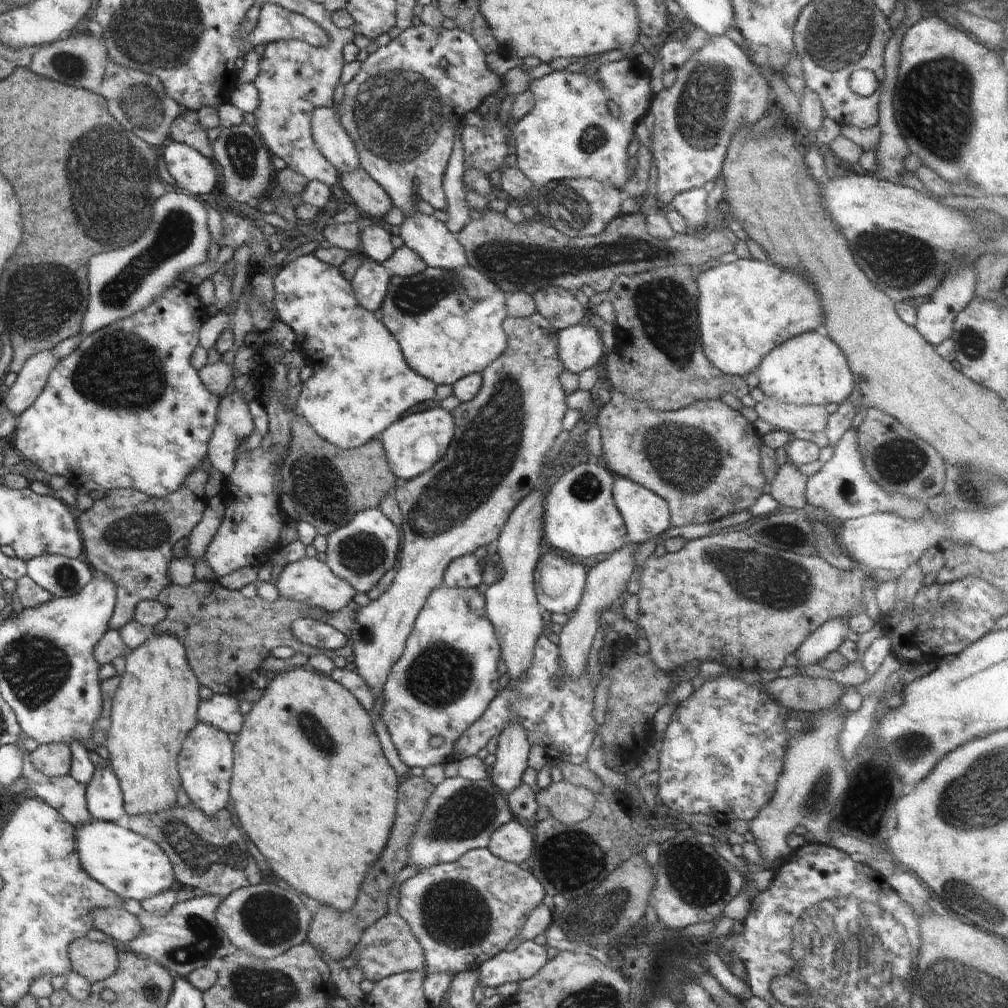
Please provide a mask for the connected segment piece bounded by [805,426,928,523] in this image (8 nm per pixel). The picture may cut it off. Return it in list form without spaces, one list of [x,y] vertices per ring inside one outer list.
[[[855,426],[847,430],[832,447],[832,458],[823,464],[818,473],[807,478],[805,499],[808,508],[824,508],[839,523],[877,512],[892,513],[911,521],[919,521],[927,514],[928,508],[924,499],[911,499],[906,495],[886,492],[886,489],[870,476],[859,449]]]

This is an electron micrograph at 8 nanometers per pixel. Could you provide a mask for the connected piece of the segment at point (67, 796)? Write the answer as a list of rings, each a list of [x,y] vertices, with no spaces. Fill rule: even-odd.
[[[21,734],[19,741],[14,744],[18,745],[23,752],[21,774],[29,782],[30,794],[38,796],[44,802],[55,807],[73,827],[80,826],[94,819],[88,812],[85,799],[85,788],[87,785],[79,783],[70,774],[47,777],[44,773],[38,772],[30,760],[30,753],[22,746],[22,741],[26,738],[28,737]]]

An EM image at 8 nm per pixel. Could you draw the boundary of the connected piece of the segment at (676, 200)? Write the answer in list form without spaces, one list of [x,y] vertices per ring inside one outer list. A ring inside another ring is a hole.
[[[698,187],[681,192],[671,200],[671,204],[675,206],[676,211],[687,220],[691,232],[704,225],[708,214],[708,196],[709,193],[704,187]]]

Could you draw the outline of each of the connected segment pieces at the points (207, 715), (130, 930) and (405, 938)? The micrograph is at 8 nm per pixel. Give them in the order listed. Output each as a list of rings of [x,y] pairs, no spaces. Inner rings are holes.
[[[213,695],[208,700],[202,700],[198,718],[203,723],[210,724],[226,734],[238,734],[242,729],[245,715],[239,712],[239,700],[235,695]]]
[[[122,907],[96,909],[91,916],[94,916],[95,928],[116,942],[126,944],[141,931],[137,917]]]
[[[397,912],[386,914],[372,926],[365,928],[348,957],[352,956],[355,960],[354,967],[360,968],[364,979],[373,983],[396,973],[418,971],[426,974],[427,966],[422,947],[408,923]]]

